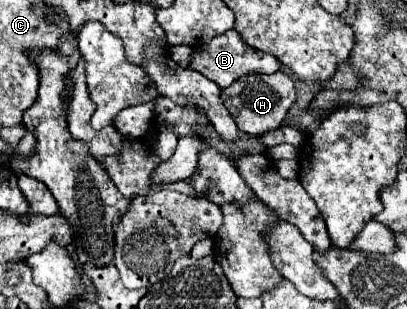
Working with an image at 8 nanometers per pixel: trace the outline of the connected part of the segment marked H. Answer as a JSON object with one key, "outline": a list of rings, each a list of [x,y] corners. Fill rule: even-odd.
{"outline":[[[285,72],[247,74],[235,80],[231,86],[227,86],[221,98],[241,132],[251,134],[251,136],[263,136],[265,132],[271,132],[283,126],[283,120],[289,108],[295,104],[295,86],[293,86],[293,80]]]}

